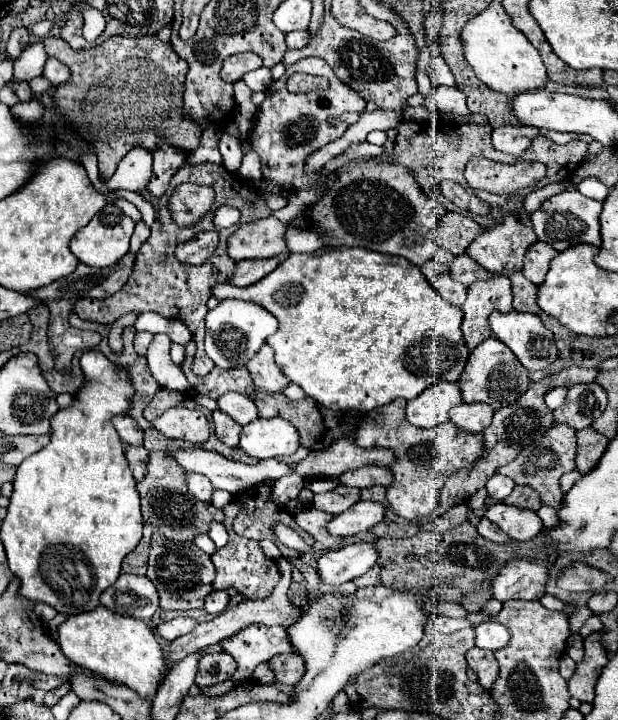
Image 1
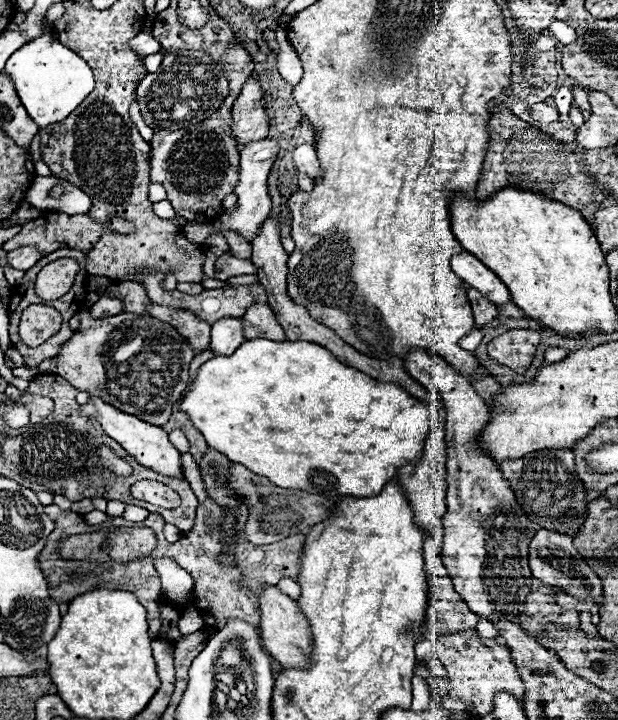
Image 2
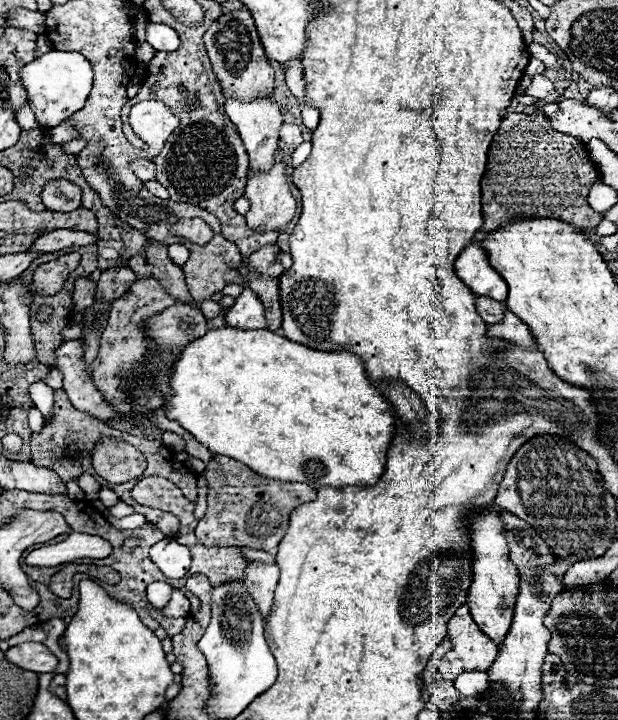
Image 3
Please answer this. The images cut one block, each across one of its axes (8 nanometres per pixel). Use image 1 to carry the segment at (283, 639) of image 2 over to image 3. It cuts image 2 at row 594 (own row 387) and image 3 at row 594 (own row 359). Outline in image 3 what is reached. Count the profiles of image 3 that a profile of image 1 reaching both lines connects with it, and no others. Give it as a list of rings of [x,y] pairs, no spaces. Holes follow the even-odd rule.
[[[250,562],[244,570],[244,582],[248,586],[248,592],[252,594],[260,614],[266,618],[274,600],[274,590],[278,584],[280,570],[276,564],[264,564],[264,562]]]

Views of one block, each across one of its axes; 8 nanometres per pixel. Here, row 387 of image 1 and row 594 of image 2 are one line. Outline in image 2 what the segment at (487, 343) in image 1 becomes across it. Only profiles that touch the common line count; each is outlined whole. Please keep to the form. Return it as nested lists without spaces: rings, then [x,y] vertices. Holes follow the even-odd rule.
[[[412,350],[404,358],[408,374],[428,390],[442,392],[446,406],[446,504],[442,558],[456,592],[468,608],[482,620],[512,620],[524,604],[532,574],[528,568],[528,544],[538,526],[530,524],[518,506],[498,464],[478,444],[476,436],[488,422],[488,408],[462,374],[448,366],[440,356],[424,350]]]

